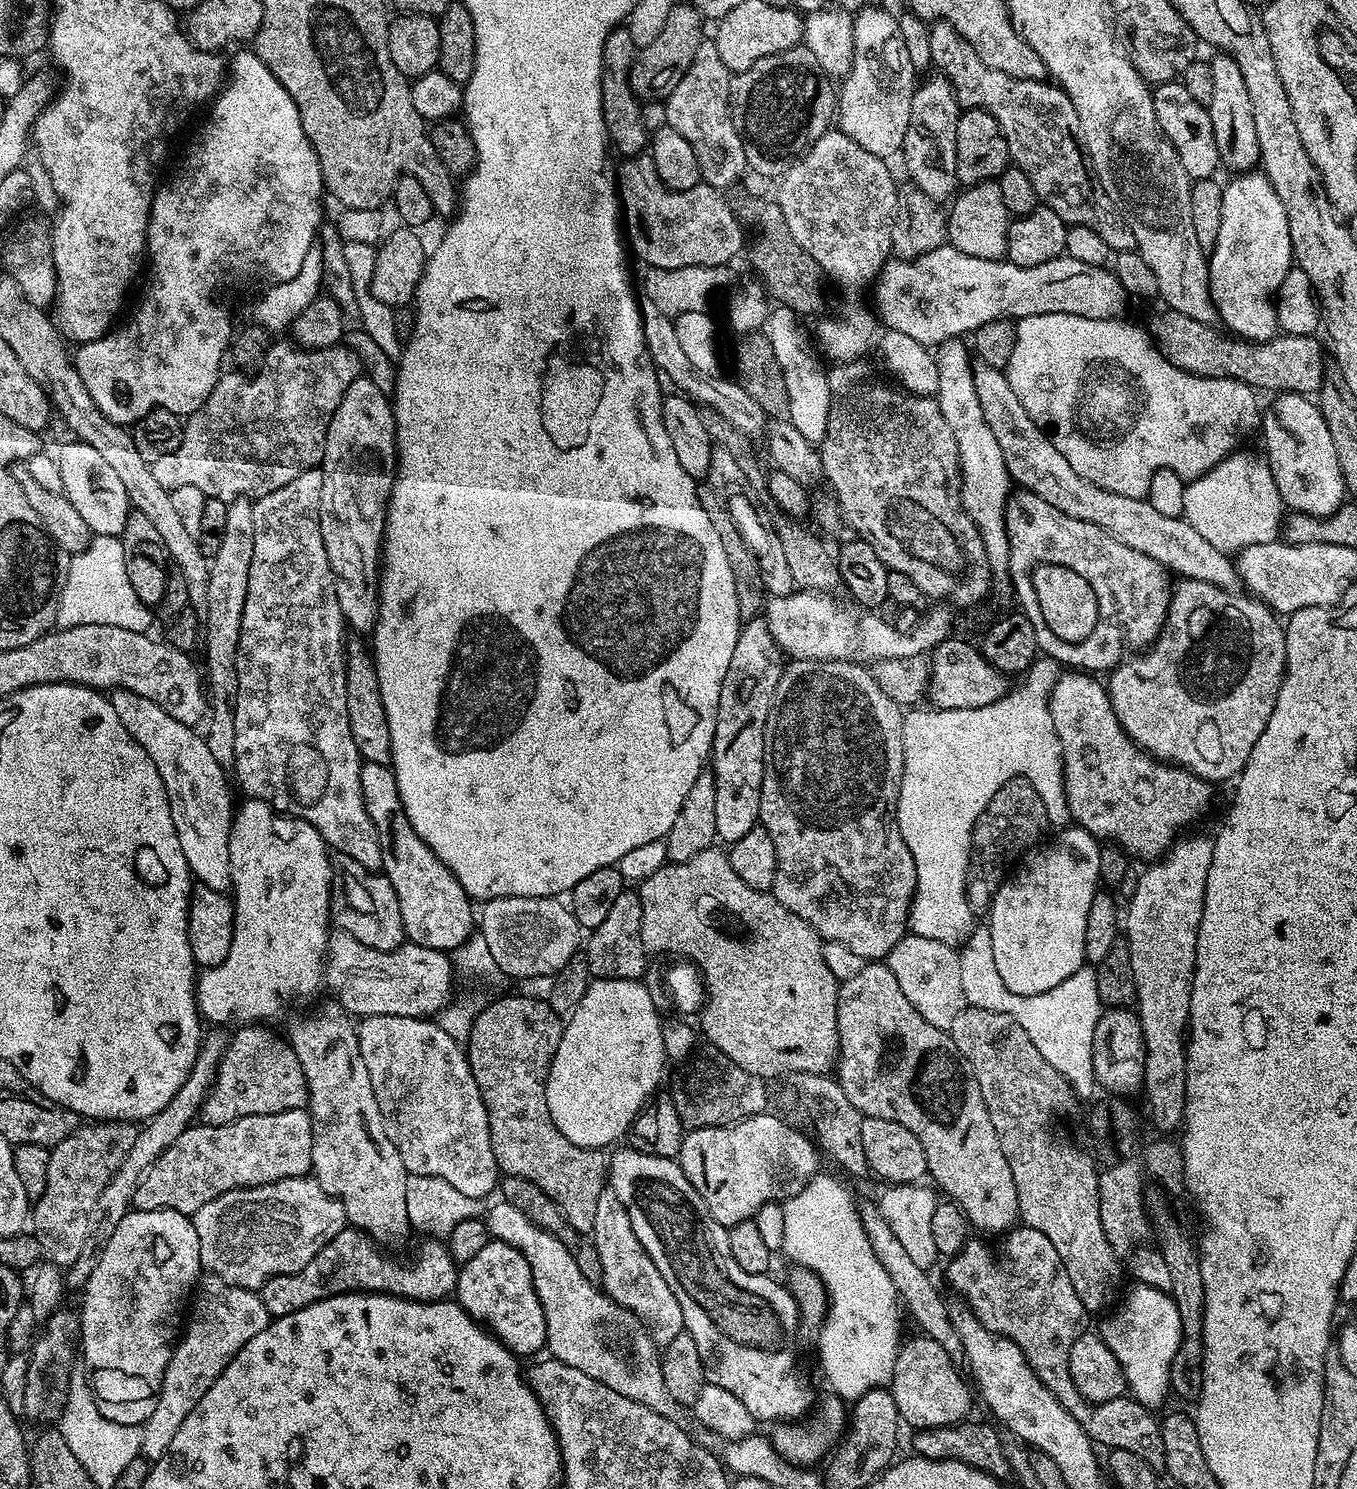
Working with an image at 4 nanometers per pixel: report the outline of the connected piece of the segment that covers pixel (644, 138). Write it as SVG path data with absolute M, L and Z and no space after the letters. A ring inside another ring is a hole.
M617 26L604 43L604 71L600 78L600 102L604 111L604 130L607 139L624 155L624 158L636 158L640 151L650 144L650 128L644 125L644 116L640 113L641 102L629 84L629 72L634 59L634 45L627 27Z

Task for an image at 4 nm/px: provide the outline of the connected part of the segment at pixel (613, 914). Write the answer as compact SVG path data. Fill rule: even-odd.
M625 890L614 902L613 909L606 914L602 925L593 929L590 944L586 946L586 959L595 977L601 979L641 979L649 967L648 949L641 934L644 906L640 895L634 890Z

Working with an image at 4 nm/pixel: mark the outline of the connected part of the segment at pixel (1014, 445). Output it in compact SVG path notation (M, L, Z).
M977 363L972 377L978 402L982 406L982 418L986 418L986 426L990 426L994 438L998 438L1008 473L1021 489L1034 493L1042 498L1042 502L1050 502L1050 506L1062 510L1062 514L1070 514L1070 518L1094 522L1094 526L1106 530L1118 538L1118 542L1130 546L1130 550L1138 550L1157 560L1165 569L1173 573L1176 571L1177 577L1210 582L1219 588L1237 587L1235 563L1229 557L1227 560L1221 549L1210 546L1210 542L1206 542L1206 538L1202 538L1202 534L1198 534L1187 520L1154 510L1147 498L1126 498L1126 494L1099 488L1097 484L1081 478L1070 462L1058 454L1048 439L1048 433L1032 421L1030 414L1026 414L1022 402L1018 402L1018 394L1014 394L1007 375L1001 369Z

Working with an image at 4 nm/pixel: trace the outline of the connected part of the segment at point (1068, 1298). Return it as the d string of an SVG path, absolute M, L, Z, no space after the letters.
M1020 1226L1020 1227L1017 1227L1015 1229L1015 1231L1013 1231L1011 1233L1011 1236L1012 1236L1012 1245L1010 1245L1008 1248L1008 1256L995 1256L995 1254L992 1253L991 1250L988 1249L986 1245L976 1244L977 1242L974 1242L974 1243L971 1243L968 1246L968 1248L965 1249L964 1253L961 1253L959 1256L951 1257L949 1264L952 1264L952 1265L950 1265L948 1268L948 1280L949 1280L949 1282L952 1283L953 1286L956 1287L957 1290L960 1291L961 1294L964 1295L966 1299L968 1299L969 1304L972 1306L972 1308L970 1308L971 1315L978 1317L978 1319L980 1320L980 1325L982 1325L986 1330L990 1330L993 1334L995 1334L995 1336L1003 1336L1004 1339L1006 1339L1006 1340L1013 1340L1013 1342L1016 1343L1016 1345L1018 1345L1022 1349L1022 1351L1024 1352L1024 1356L1028 1359L1028 1364L1031 1365L1031 1367L1033 1369L1035 1369L1036 1374L1040 1378L1040 1380L1043 1381L1044 1385L1046 1387L1048 1387L1049 1390L1052 1391L1056 1400L1059 1401L1060 1405L1062 1405L1063 1408L1065 1408L1068 1411L1068 1413L1070 1413L1070 1415L1073 1416L1073 1418L1076 1421L1078 1421L1078 1423L1080 1423L1080 1425L1082 1426L1082 1430L1084 1431L1085 1434L1087 1434L1090 1437L1090 1439L1092 1439L1097 1445L1103 1446L1103 1444L1105 1444L1105 1446L1108 1447L1108 1450L1126 1450L1130 1454L1138 1454L1138 1458L1142 1458L1146 1462L1150 1462L1153 1466L1160 1466L1160 1463L1162 1463L1163 1460L1166 1460L1166 1457L1169 1455L1170 1444L1169 1444L1169 1441L1167 1439L1164 1441L1164 1432L1162 1429L1160 1429L1159 1422L1156 1420L1152 1420L1153 1413L1151 1411L1149 1411L1149 1409L1145 1408L1144 1405L1140 1404L1137 1400L1135 1400L1135 1398L1118 1399L1115 1401L1114 1406L1093 1406L1090 1403L1090 1401L1087 1399L1087 1397L1085 1397L1083 1395L1083 1393L1080 1392L1080 1381L1077 1379L1077 1373L1074 1371L1074 1358L1073 1358L1073 1362L1072 1362L1072 1355L1074 1355L1074 1357L1075 1357L1077 1355L1078 1349L1081 1347L1081 1345L1083 1345L1085 1343L1086 1338L1084 1338L1084 1335L1086 1335L1088 1332L1088 1308L1090 1309L1090 1304L1089 1304L1089 1301L1086 1299L1086 1297L1082 1291L1081 1285L1078 1283L1077 1277L1074 1275L1073 1269L1070 1267L1069 1261L1066 1259L1062 1249L1057 1244L1052 1242L1050 1240L1050 1238L1046 1238L1046 1234L1042 1234L1036 1228L1029 1228L1027 1226Z

